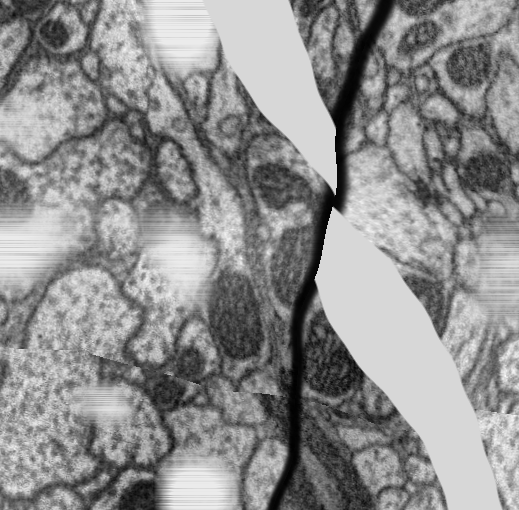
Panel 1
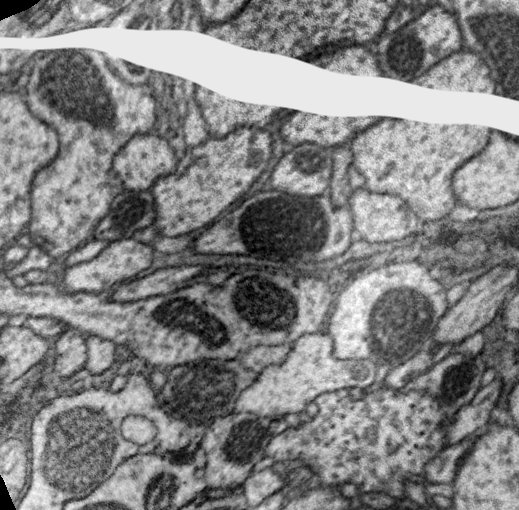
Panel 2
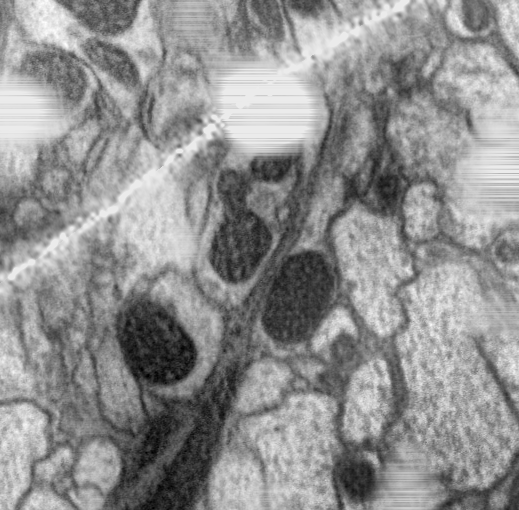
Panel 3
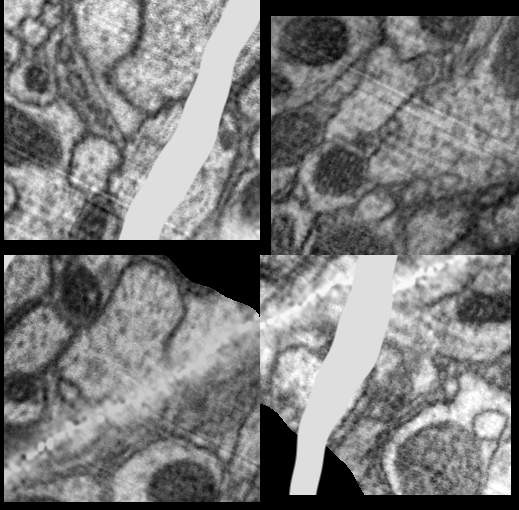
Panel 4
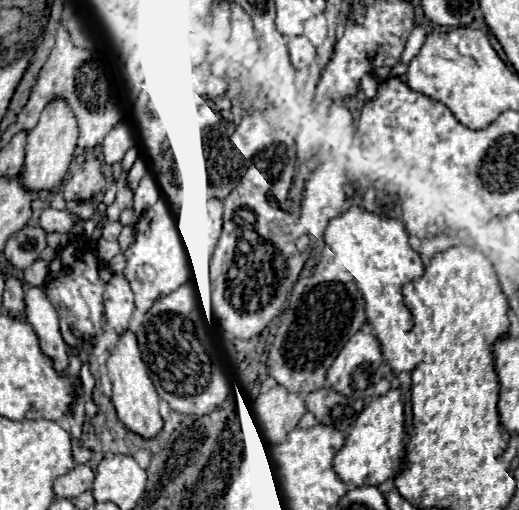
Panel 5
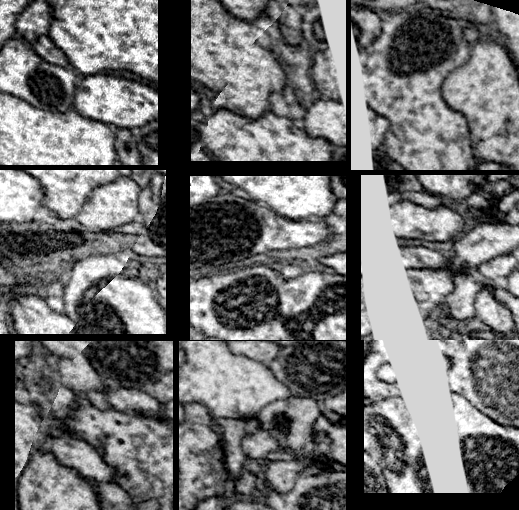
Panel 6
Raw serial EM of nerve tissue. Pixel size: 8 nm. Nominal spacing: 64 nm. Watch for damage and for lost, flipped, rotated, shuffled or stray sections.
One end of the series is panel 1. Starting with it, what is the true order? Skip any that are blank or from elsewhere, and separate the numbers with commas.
1, 5, 3, 6, 2, 4

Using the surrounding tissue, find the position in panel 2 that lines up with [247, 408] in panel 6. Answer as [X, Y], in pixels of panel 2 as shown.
[277, 412]

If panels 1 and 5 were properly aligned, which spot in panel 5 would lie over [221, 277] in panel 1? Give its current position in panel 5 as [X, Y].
[342, 286]

